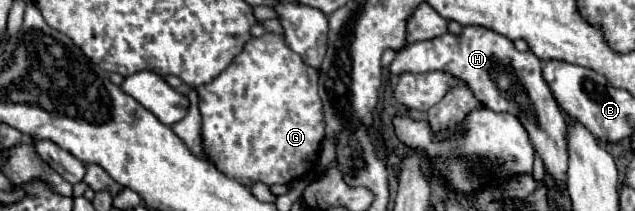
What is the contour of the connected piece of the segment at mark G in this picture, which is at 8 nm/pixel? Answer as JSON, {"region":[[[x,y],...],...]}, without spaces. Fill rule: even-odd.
{"region":[[[267,32],[263,34],[261,38],[251,38],[243,52],[209,84],[203,84],[197,88],[197,94],[199,94],[199,112],[201,112],[201,118],[203,118],[203,124],[201,124],[201,140],[203,140],[203,154],[207,156],[209,162],[215,164],[217,170],[221,170],[225,176],[241,182],[243,186],[251,186],[255,182],[261,182],[261,184],[289,184],[291,180],[297,180],[301,174],[307,172],[307,168],[317,160],[317,152],[321,148],[321,140],[325,136],[325,118],[323,118],[323,112],[321,112],[321,98],[317,94],[317,70],[315,68],[309,68],[301,56],[297,56],[287,44],[285,44],[285,38],[279,36],[279,34],[273,34],[273,32]]]}

